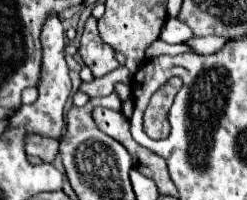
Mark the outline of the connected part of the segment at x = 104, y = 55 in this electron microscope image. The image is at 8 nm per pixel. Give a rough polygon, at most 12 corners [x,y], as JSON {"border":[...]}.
{"border":[[88,17],[78,53],[96,77],[118,67],[100,39],[96,17]]}

